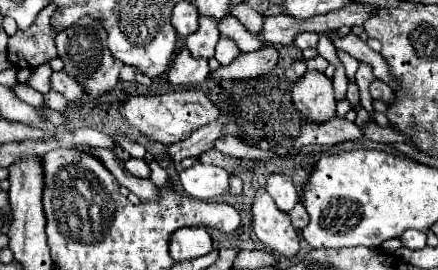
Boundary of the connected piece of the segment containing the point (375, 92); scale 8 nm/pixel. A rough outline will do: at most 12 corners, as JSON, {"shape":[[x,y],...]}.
{"shape":[[374,80],[370,84],[372,98],[390,104],[394,92],[388,84]]}

